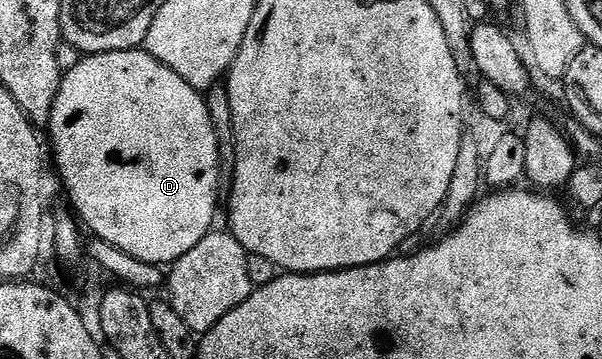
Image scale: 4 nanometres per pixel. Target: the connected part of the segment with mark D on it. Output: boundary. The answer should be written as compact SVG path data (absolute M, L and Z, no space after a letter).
M144 49L136 51L108 51L102 55L85 55L70 71L64 72L61 88L55 97L55 105L51 109L51 117L47 128L49 139L53 142L53 159L57 162L57 171L61 174L61 183L69 194L68 202L75 212L76 218L86 228L93 230L98 239L115 245L115 249L123 249L131 257L139 257L139 261L147 261L158 265L171 265L183 253L195 249L203 237L214 230L213 218L217 215L217 182L219 181L219 141L215 141L215 125L211 125L211 113L207 113L205 95L195 90L179 73L167 69L155 57L151 57Z

